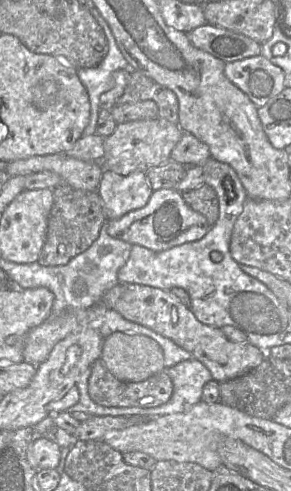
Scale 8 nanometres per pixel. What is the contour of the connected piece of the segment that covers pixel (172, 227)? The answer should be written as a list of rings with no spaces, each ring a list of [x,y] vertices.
[[[177,189],[155,190],[144,207],[130,211],[118,219],[107,220],[106,224],[110,236],[153,251],[164,251],[200,240],[210,228],[206,218],[191,209]]]

